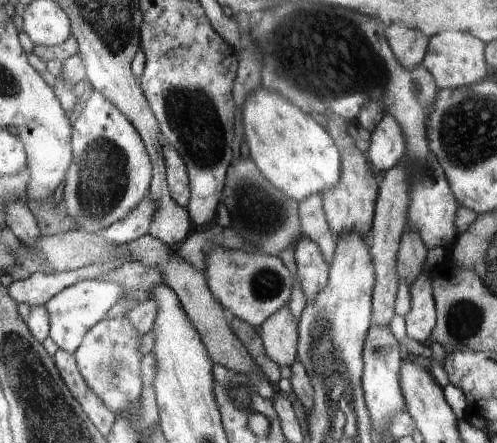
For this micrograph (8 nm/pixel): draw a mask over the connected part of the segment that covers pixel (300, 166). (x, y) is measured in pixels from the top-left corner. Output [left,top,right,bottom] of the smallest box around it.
[241,89,342,203]

